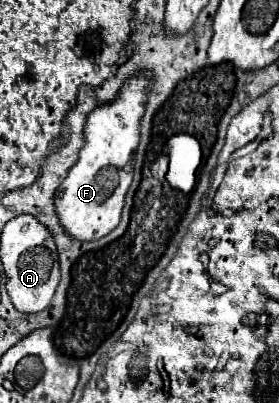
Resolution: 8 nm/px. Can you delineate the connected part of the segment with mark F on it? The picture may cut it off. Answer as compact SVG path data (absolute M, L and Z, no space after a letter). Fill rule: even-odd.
M139 69L121 85L113 101L101 103L89 113L83 129L79 159L69 169L55 197L59 223L69 235L81 241L99 239L113 231L121 221L125 193L133 179L133 171L125 171L125 165L133 159L133 153L141 141L141 119L145 115L145 105L153 85L153 71Z

